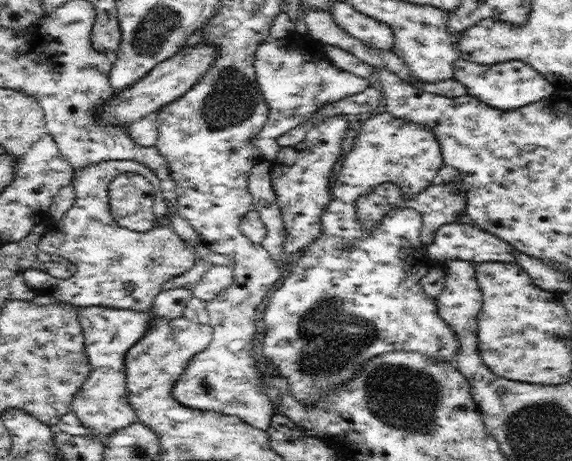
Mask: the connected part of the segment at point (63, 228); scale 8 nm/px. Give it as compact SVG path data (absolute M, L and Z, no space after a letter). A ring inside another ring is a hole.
M104 161L104 163L98 163L98 165L90 165L86 169L76 169L76 177L74 177L72 185L76 189L76 205L66 213L66 217L62 221L52 223L50 231L40 241L40 247L48 255L56 253L56 255L68 259L70 263L74 263L78 267L78 273L70 279L58 279L58 277L52 277L50 273L46 273L46 271L28 269L24 273L28 285L34 287L38 291L38 295L50 295L50 297L56 297L62 303L78 305L80 309L82 307L92 307L92 305L104 305L104 307L112 307L112 309L150 311L152 301L164 289L164 285L168 281L172 281L174 277L180 277L182 273L186 273L194 265L194 247L186 245L170 229L170 225L166 221L168 207L166 207L166 199L162 195L160 179L156 177L156 173L150 167L146 167L138 161ZM120 173L136 173L136 175L142 175L150 181L150 185L154 189L152 211L158 219L154 229L150 229L150 231L130 231L130 229L118 225L118 221L114 219L114 211L110 211L110 185Z

